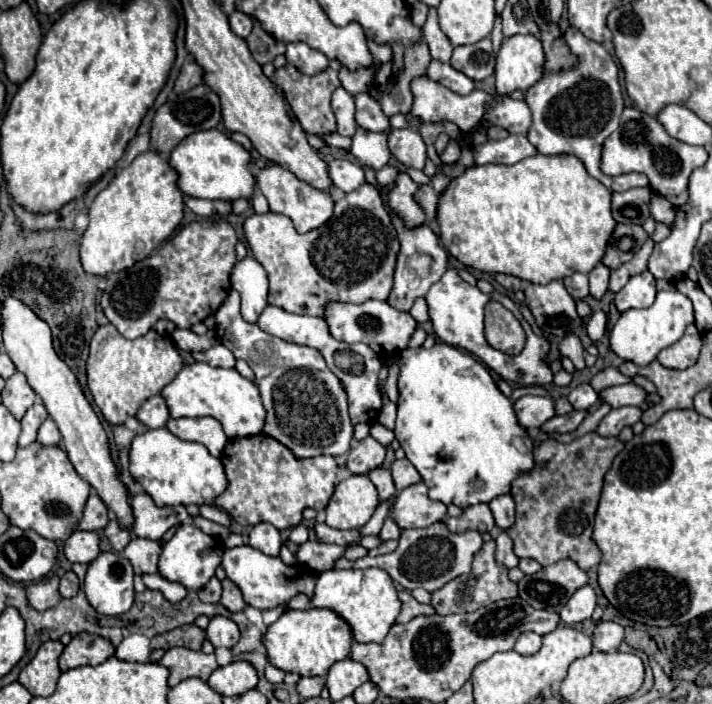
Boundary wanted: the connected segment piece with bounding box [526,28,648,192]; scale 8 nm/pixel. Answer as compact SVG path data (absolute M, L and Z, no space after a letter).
M574 28L564 32L564 42L578 58L578 64L560 72L546 72L530 90L526 90L526 104L532 112L532 126L528 130L530 144L540 154L572 154L582 160L592 178L602 182L608 190L620 192L634 186L648 186L644 174L606 176L600 170L602 142L618 128L620 114L624 110L624 98L618 84L618 68L606 48L594 40L588 40Z

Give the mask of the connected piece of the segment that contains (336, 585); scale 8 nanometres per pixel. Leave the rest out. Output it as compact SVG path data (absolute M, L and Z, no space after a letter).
M332 568L328 572L322 572L318 576L310 602L314 608L328 608L336 612L340 618L344 618L350 626L352 638L362 644L368 644L368 642L382 644L390 626L400 614L400 606L402 606L392 578L380 568L366 568L366 570Z

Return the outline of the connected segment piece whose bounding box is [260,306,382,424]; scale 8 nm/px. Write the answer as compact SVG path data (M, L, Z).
M266 306L266 310L260 316L260 328L276 338L282 338L286 342L294 342L294 344L302 344L302 346L312 346L316 350L322 352L328 368L338 376L338 380L342 382L346 394L348 394L348 404L350 404L350 416L352 422L376 422L380 410L382 410L382 394L380 394L380 386L378 386L378 372L382 368L380 358L376 356L376 352L372 348L368 348L366 344L346 344L336 340L324 318L314 318L314 316L298 316L298 314L290 314L278 306Z

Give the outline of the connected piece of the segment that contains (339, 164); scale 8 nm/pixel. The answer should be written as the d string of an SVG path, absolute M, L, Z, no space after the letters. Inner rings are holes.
M348 160L328 162L328 174L330 174L332 184L336 188L340 188L342 192L352 192L366 182L364 180L364 170L360 168L360 164L348 162Z

